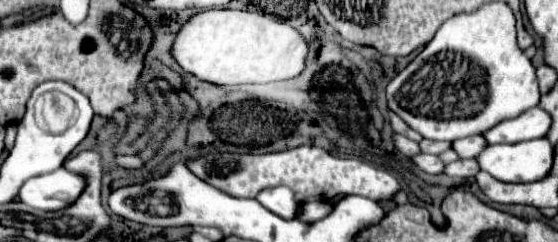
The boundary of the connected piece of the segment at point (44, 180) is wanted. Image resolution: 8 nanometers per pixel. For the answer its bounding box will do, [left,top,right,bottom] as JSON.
[18,168,84,210]

